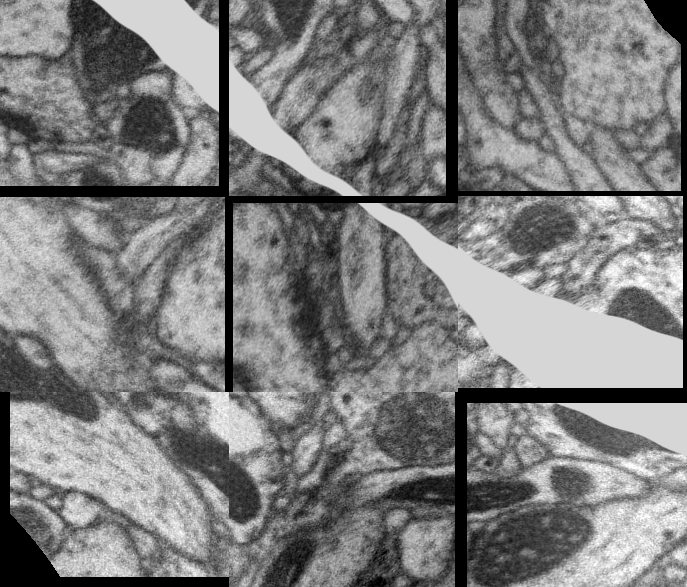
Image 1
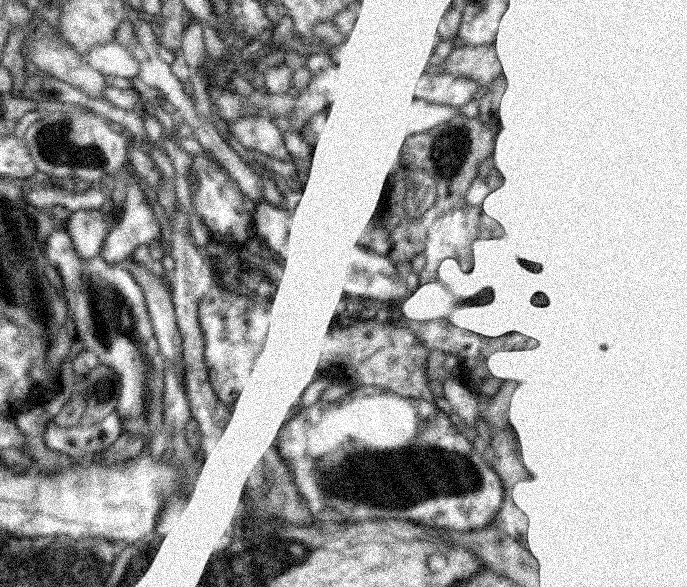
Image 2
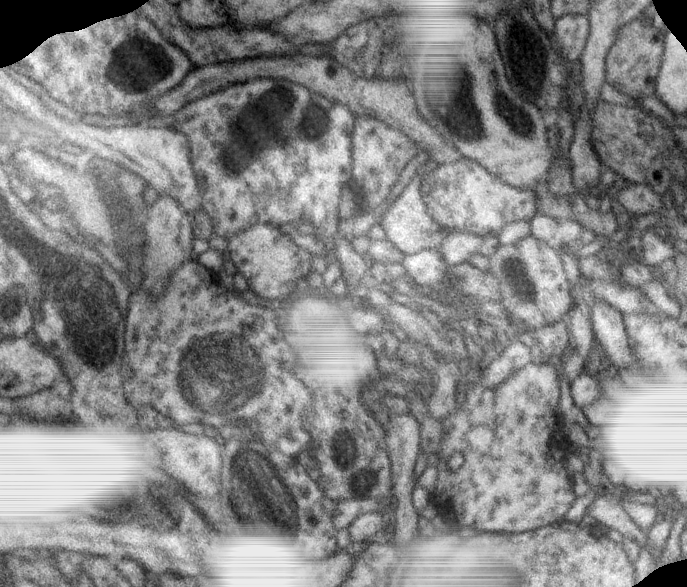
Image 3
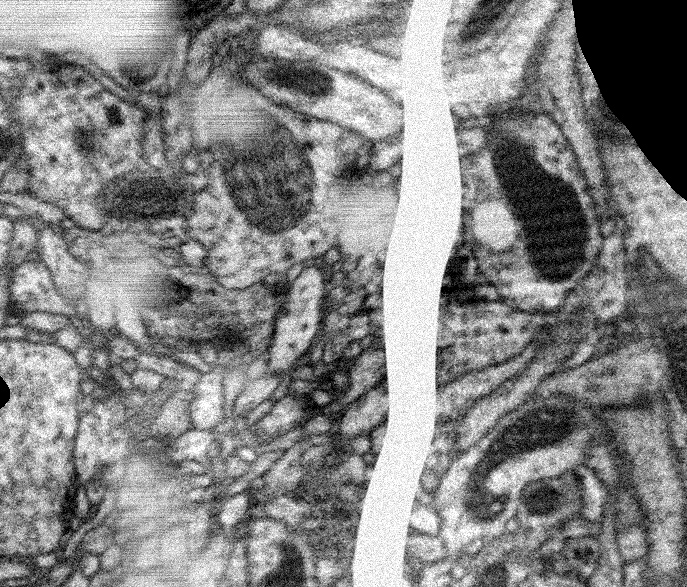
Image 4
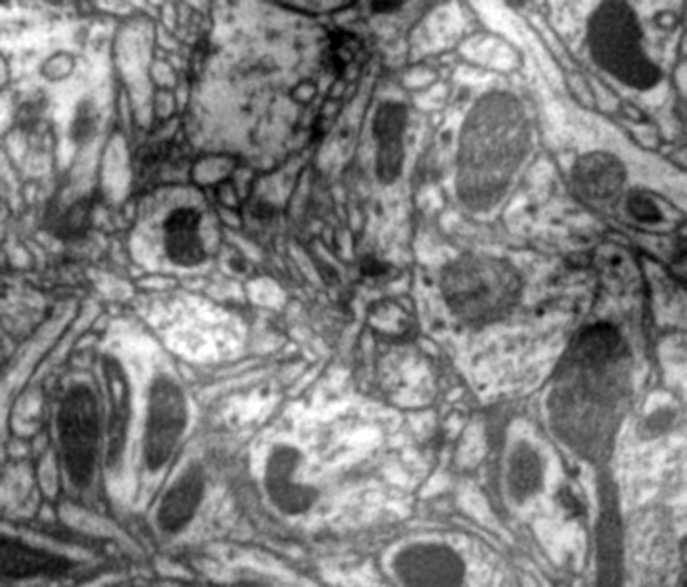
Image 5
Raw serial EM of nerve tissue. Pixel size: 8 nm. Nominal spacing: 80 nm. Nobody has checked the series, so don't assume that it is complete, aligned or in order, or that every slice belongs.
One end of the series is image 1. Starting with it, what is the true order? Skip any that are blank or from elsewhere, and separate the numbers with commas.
1, 2, 4, 3, 5

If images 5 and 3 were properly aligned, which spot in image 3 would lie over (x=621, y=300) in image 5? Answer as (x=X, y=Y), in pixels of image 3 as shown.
(x=93, y=397)

